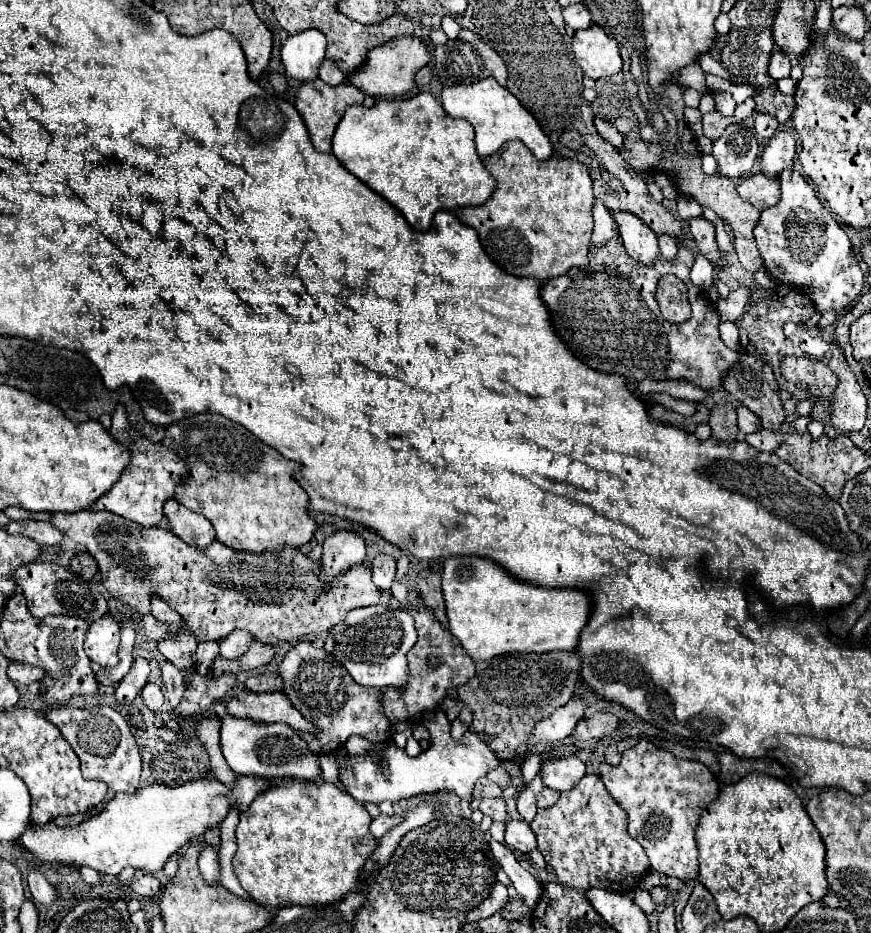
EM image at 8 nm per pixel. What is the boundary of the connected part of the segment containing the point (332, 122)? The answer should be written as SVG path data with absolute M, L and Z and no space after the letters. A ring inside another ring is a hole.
M311 80L311 82L303 82L303 86L299 88L297 92L297 100L295 100L295 108L299 110L307 130L309 130L309 136L311 136L311 142L313 146L319 150L319 152L331 152L331 138L333 138L333 132L345 112L347 106L351 104L365 104L365 106L373 106L375 104L375 98L373 96L367 96L363 90L351 86L351 84L339 84L339 86L329 86L325 84L323 80Z

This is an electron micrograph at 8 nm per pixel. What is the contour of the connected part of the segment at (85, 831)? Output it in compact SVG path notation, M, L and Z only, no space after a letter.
M241 776L233 788L227 788L215 778L193 780L177 788L151 784L135 794L113 796L103 812L75 828L59 828L53 822L45 826L29 826L17 844L21 850L31 852L45 864L89 866L101 874L113 876L119 874L125 866L159 872L165 862L193 836L203 836L209 828L219 826L231 806L237 806L243 812L249 802L255 800L255 796L269 784L271 780Z

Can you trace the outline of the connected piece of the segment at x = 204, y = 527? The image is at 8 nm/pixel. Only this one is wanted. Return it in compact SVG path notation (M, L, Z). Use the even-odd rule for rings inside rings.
M173 498L167 500L163 512L169 520L171 532L177 534L189 546L197 546L197 548L209 546L215 540L213 524L203 514L197 514L197 512L185 508L177 500L173 500Z

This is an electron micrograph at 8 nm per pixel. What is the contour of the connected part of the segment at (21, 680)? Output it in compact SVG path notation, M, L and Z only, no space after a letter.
M11 662L9 668L9 678L17 684L31 684L31 682L37 682L43 678L43 670L41 668L35 668L35 666L29 666L29 664L17 664L17 662Z

